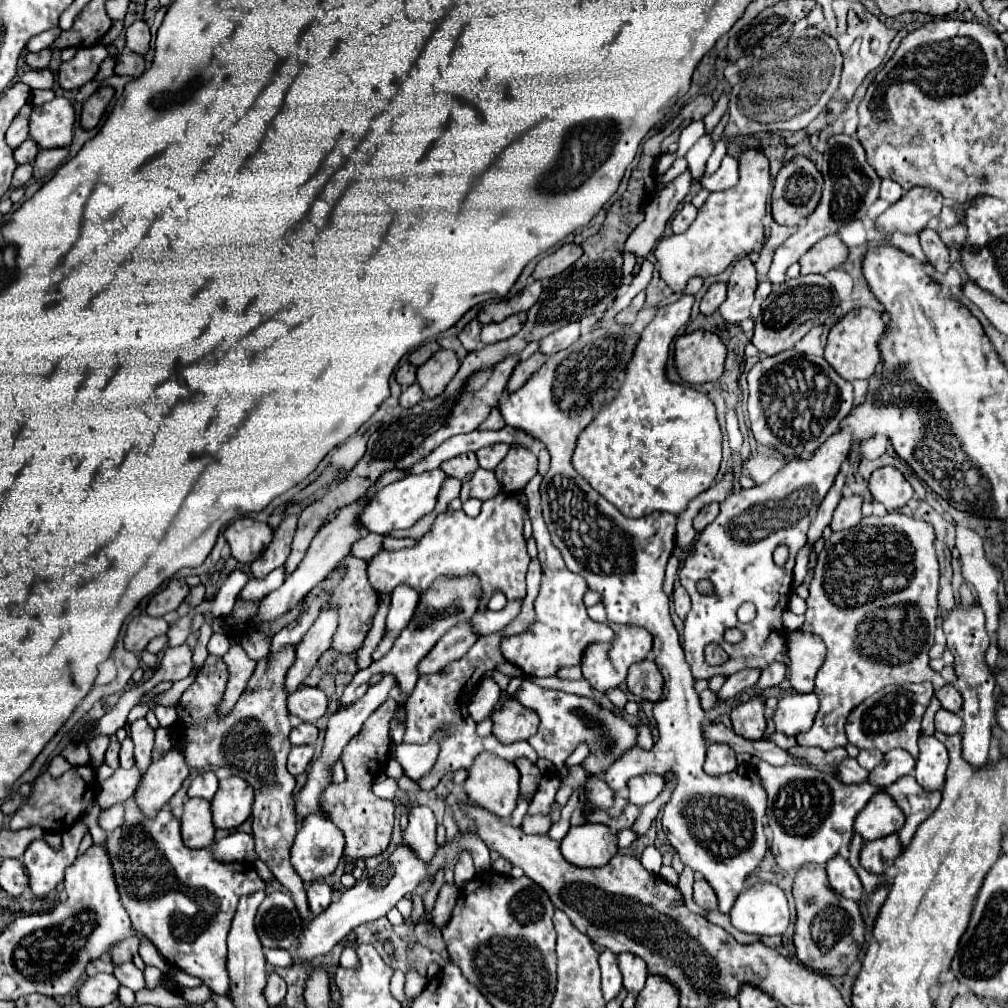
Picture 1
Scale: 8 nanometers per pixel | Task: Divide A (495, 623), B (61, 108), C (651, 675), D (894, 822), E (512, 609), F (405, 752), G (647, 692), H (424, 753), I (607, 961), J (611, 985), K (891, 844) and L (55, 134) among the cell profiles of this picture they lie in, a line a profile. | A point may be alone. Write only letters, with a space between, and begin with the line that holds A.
A E
B L
C G
D
F H
I J
K

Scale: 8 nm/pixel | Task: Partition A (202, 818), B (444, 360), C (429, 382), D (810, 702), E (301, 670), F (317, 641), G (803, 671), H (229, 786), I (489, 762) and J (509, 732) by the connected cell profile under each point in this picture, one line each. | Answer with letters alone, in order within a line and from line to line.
A
B C
D
E F
G
H
I
J

